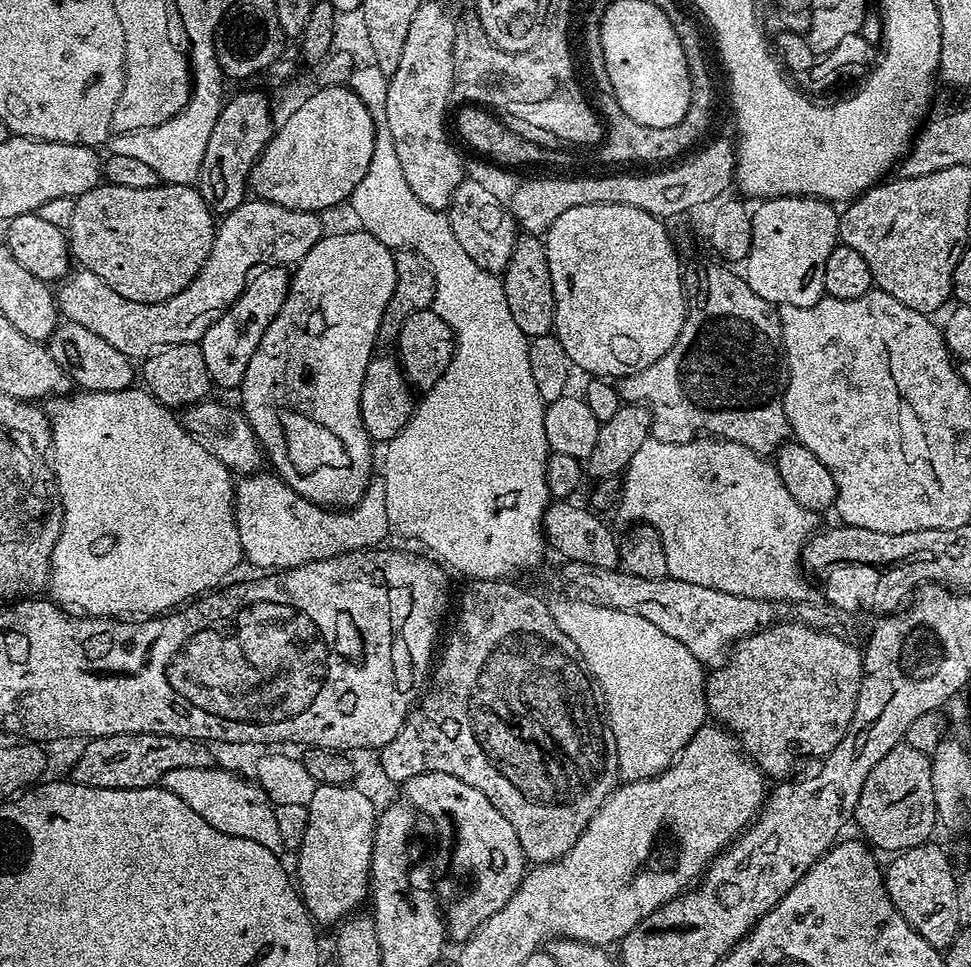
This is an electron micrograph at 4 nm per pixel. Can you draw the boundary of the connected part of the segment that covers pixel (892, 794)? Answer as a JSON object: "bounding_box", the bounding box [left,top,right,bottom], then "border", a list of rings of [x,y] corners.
{"bounding_box":[854,742,938,854],"border":[[[907,742],[894,746],[894,750],[890,750],[878,766],[870,770],[866,782],[862,782],[854,824],[860,827],[859,835],[873,849],[881,848],[887,854],[905,852],[925,843],[931,837],[928,835],[932,827],[938,824],[929,753],[914,750],[914,746]]]}

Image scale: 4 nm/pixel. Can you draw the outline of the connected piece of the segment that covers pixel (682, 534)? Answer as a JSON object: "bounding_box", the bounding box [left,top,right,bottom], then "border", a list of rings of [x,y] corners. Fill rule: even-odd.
{"bounding_box":[618,438,818,602],"border":[[[649,438],[637,450],[634,458],[630,458],[628,467],[622,473],[622,479],[623,488],[618,513],[620,512],[622,519],[632,520],[628,522],[649,524],[657,532],[660,536],[660,545],[666,550],[666,566],[668,567],[668,576],[671,579],[694,582],[694,586],[710,586],[714,590],[722,590],[726,594],[738,594],[742,598],[754,598],[755,600],[812,602],[817,599],[817,589],[802,567],[804,545],[808,543],[810,537],[818,528],[818,525],[816,525],[816,520],[818,520],[817,513],[798,506],[798,502],[794,502],[794,498],[790,498],[790,490],[786,490],[786,486],[782,486],[775,463],[769,462],[763,456],[759,456],[754,450],[750,450],[738,442],[730,442],[719,438],[697,438],[681,444],[658,442]]]}

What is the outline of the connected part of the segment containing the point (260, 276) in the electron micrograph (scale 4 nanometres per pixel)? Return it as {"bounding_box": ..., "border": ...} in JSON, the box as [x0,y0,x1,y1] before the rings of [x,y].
{"bounding_box":[199,267,290,389],"border":[[[261,267],[249,279],[242,294],[229,308],[206,330],[199,341],[202,350],[202,362],[206,362],[209,381],[220,388],[239,389],[242,378],[246,374],[246,366],[250,358],[254,358],[254,350],[258,350],[258,342],[262,334],[274,322],[278,310],[282,310],[282,302],[286,302],[286,294],[290,283],[290,272],[287,267]]]}

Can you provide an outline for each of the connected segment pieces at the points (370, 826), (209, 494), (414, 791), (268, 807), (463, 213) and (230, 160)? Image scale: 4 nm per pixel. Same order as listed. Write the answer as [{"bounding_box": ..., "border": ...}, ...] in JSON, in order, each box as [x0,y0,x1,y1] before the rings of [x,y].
[{"bounding_box":[294,784,378,926],"border":[[[317,784],[314,790],[314,798],[310,798],[310,802],[306,806],[306,812],[308,812],[308,821],[304,824],[304,833],[300,836],[300,849],[296,852],[296,872],[294,868],[294,880],[298,885],[298,891],[300,897],[304,900],[304,905],[308,907],[308,913],[311,914],[313,921],[317,925],[323,926],[323,924],[335,925],[337,922],[344,919],[346,916],[353,915],[357,911],[356,908],[360,903],[367,901],[370,896],[370,877],[372,874],[372,847],[374,846],[374,830],[376,829],[376,818],[378,811],[373,803],[369,801],[361,793],[348,784],[340,785],[326,785]]]},{"bounding_box":[46,386,242,618],"border":[[[140,386],[113,392],[80,390],[75,394],[49,399],[46,404],[46,415],[49,424],[52,425],[50,452],[54,457],[54,487],[64,514],[58,542],[54,542],[52,547],[52,574],[48,577],[47,586],[47,591],[55,603],[61,606],[74,603],[80,608],[81,613],[85,613],[87,608],[92,608],[89,616],[122,618],[123,610],[138,608],[138,572],[154,572],[154,556],[220,554],[220,556],[232,556],[232,568],[241,565],[242,553],[236,525],[233,473],[218,458],[214,458],[214,454],[210,454],[206,446],[202,446],[187,432],[173,409],[166,407],[165,404],[159,404],[151,392]]]},{"bounding_box":[402,774,526,942],"border":[[[414,774],[414,778],[403,781],[402,796],[423,819],[425,816],[432,823],[436,840],[440,843],[440,849],[432,856],[433,880],[430,892],[442,909],[447,935],[451,939],[453,936],[456,942],[468,940],[480,929],[482,922],[486,922],[486,918],[494,918],[494,914],[498,914],[498,910],[510,902],[524,880],[526,857],[518,842],[518,834],[514,834],[514,826],[502,818],[498,806],[494,806],[494,802],[490,802],[482,790],[474,790],[474,786],[462,782],[462,778],[454,778],[454,774]]]},{"bounding_box":[162,766,280,853],"border":[[[219,766],[170,770],[170,774],[164,776],[162,787],[170,794],[178,794],[180,803],[187,806],[197,820],[203,820],[207,827],[218,830],[222,836],[250,838],[250,842],[258,842],[258,846],[266,846],[266,850],[279,853],[280,824],[276,821],[277,809],[259,784],[251,779],[243,780],[234,773]]]},{"bounding_box":[446,178,518,274],"border":[[[465,178],[458,190],[454,190],[452,201],[448,203],[446,215],[454,238],[462,245],[462,250],[482,266],[482,270],[503,274],[510,262],[510,253],[514,251],[514,242],[518,235],[518,225],[511,211],[480,180]]]},{"bounding_box":[198,92,272,218],"border":[[[260,92],[229,95],[218,114],[218,122],[214,122],[214,131],[206,141],[206,155],[202,157],[198,187],[208,209],[220,218],[244,203],[249,191],[248,175],[268,141],[272,139],[272,108],[263,96],[265,93]]]}]

